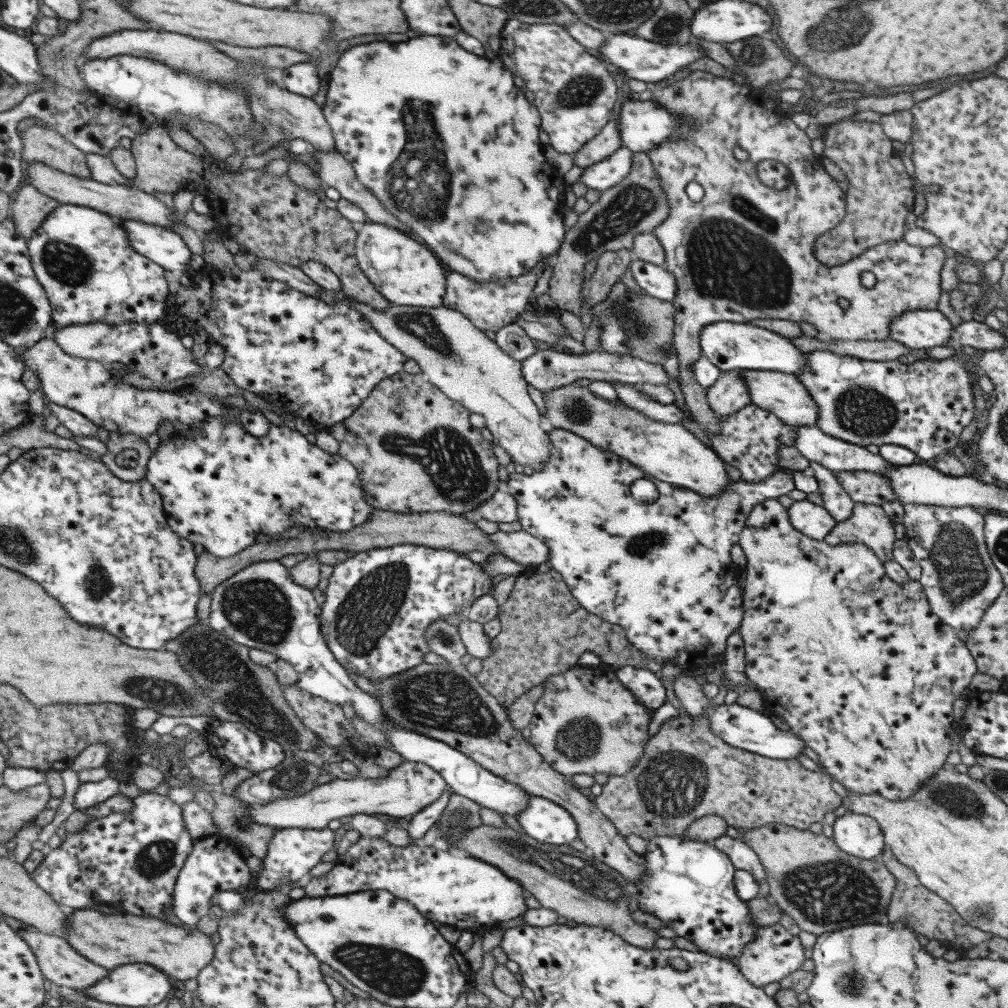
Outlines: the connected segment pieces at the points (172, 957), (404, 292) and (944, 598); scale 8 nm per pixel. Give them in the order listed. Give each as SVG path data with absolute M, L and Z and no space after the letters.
M89 908L70 910L67 933L69 937L66 940L72 945L72 948L76 949L76 952L109 971L123 964L144 963L159 968L174 980L185 981L190 978L198 978L201 970L212 962L215 955L215 945L212 943L210 935L198 930L190 931L186 927L174 925L170 921L156 917L133 915L126 912L124 914L106 914Z
M367 221L360 224L355 242L355 257L361 271L375 289L398 306L438 308L446 294L448 269L431 250L388 224Z
M903 503L905 540L920 564L920 585L931 612L955 630L975 629L985 610L1000 597L1005 588L1000 571L995 568L984 542L984 515L971 506L934 506L932 504Z

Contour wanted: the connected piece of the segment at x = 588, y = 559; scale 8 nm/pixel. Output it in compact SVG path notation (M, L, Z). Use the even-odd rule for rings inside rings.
M554 428L548 434L551 458L544 465L544 468L538 472L534 471L532 476L516 472L508 475L507 492L516 499L517 521L522 525L522 531L546 544L548 551L550 551L550 554L548 554L550 566L554 571L560 573L572 597L580 606L588 612L599 616L604 622L623 628L627 632L628 640L634 645L634 648L644 653L648 659L654 659L660 665L663 665L663 663L675 665L682 669L683 672L698 670L706 665L722 665L725 660L728 637L735 630L740 630L744 612L742 608L743 591L740 582L738 582L741 569L732 561L730 551L734 544L738 543L739 535L746 524L746 517L755 504L763 503L764 500L768 499L777 499L779 496L783 494L788 495L794 490L794 479L791 478L790 472L778 470L778 472L771 474L768 478L755 483L745 480L730 483L727 489L718 496L707 497L689 488L678 487L677 484L665 483L653 478L642 471L641 468L621 458L621 456L608 451L604 452L588 442L588 440L584 440L581 436L576 436L569 430ZM641 478L652 481L658 489L659 497L650 504L641 503L630 492L632 483Z

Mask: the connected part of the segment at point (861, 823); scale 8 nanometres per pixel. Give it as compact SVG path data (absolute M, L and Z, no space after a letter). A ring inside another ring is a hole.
M849 811L836 817L833 839L841 851L864 860L879 858L886 848L879 824L864 814Z

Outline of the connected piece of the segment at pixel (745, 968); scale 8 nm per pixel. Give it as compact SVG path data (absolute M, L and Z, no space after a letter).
M776 923L766 927L757 927L757 937L743 948L737 967L750 984L766 989L770 983L779 983L783 978L800 969L805 959L804 947L798 935L788 932L780 923Z

